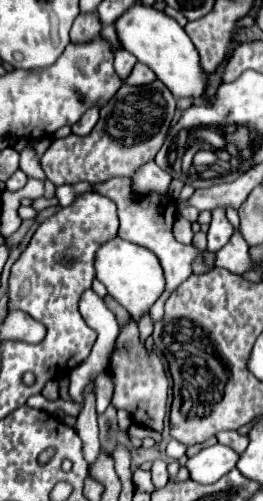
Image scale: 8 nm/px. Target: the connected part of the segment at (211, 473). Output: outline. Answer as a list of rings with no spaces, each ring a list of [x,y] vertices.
[[[214,444],[214,446],[200,450],[196,456],[188,458],[186,468],[190,470],[190,478],[194,482],[212,484],[220,480],[224,474],[228,474],[236,466],[238,458],[240,454],[232,452],[230,446]]]

